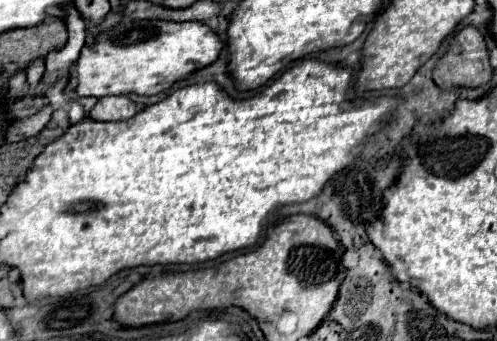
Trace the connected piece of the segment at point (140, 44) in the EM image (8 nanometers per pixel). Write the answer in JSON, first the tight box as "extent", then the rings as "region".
{"extent":[74,20,222,98],"region":[[[122,20],[110,30],[94,36],[92,44],[84,44],[80,58],[74,64],[74,90],[78,96],[104,98],[112,94],[152,96],[170,88],[176,80],[212,64],[222,50],[216,32],[200,22],[164,22],[164,20]]]}

